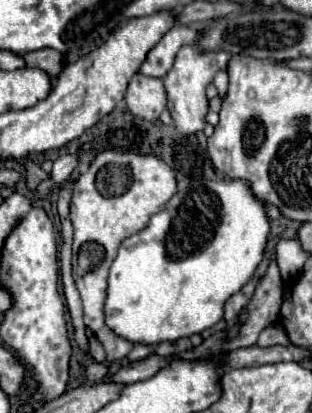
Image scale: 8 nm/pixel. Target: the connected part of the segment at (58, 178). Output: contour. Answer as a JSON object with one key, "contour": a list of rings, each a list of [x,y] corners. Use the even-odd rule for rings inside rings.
{"contour":[[[62,155],[62,157],[58,157],[58,159],[54,161],[50,179],[44,181],[44,183],[40,183],[40,187],[36,189],[36,199],[44,197],[54,185],[64,183],[64,181],[70,177],[70,173],[74,171],[76,165],[78,165],[78,155]]]}

